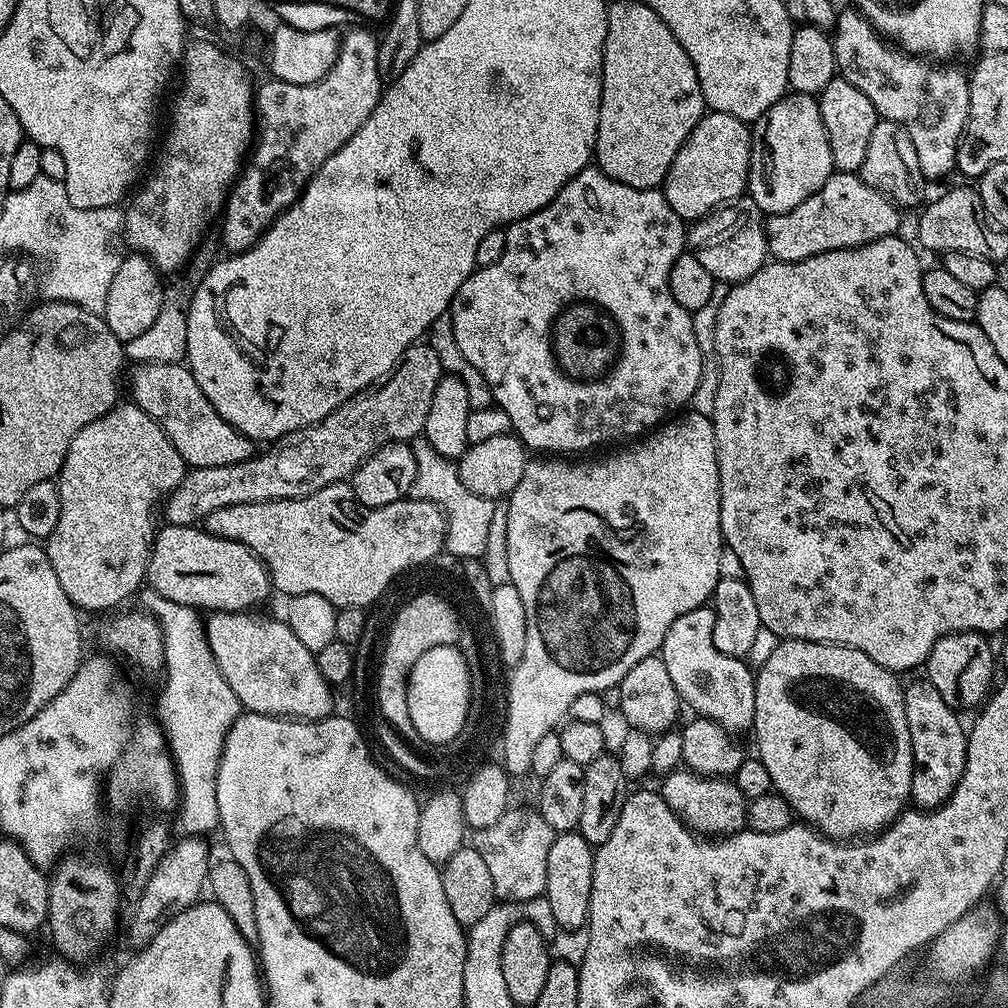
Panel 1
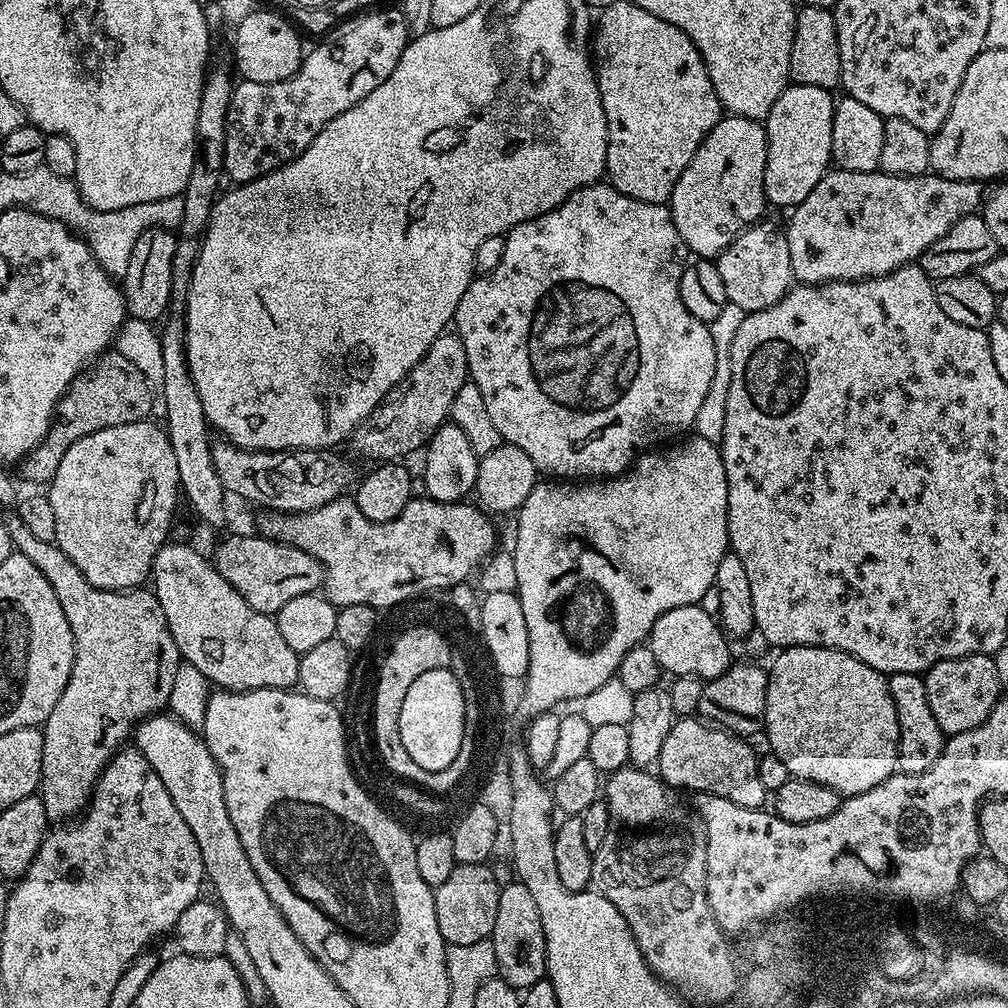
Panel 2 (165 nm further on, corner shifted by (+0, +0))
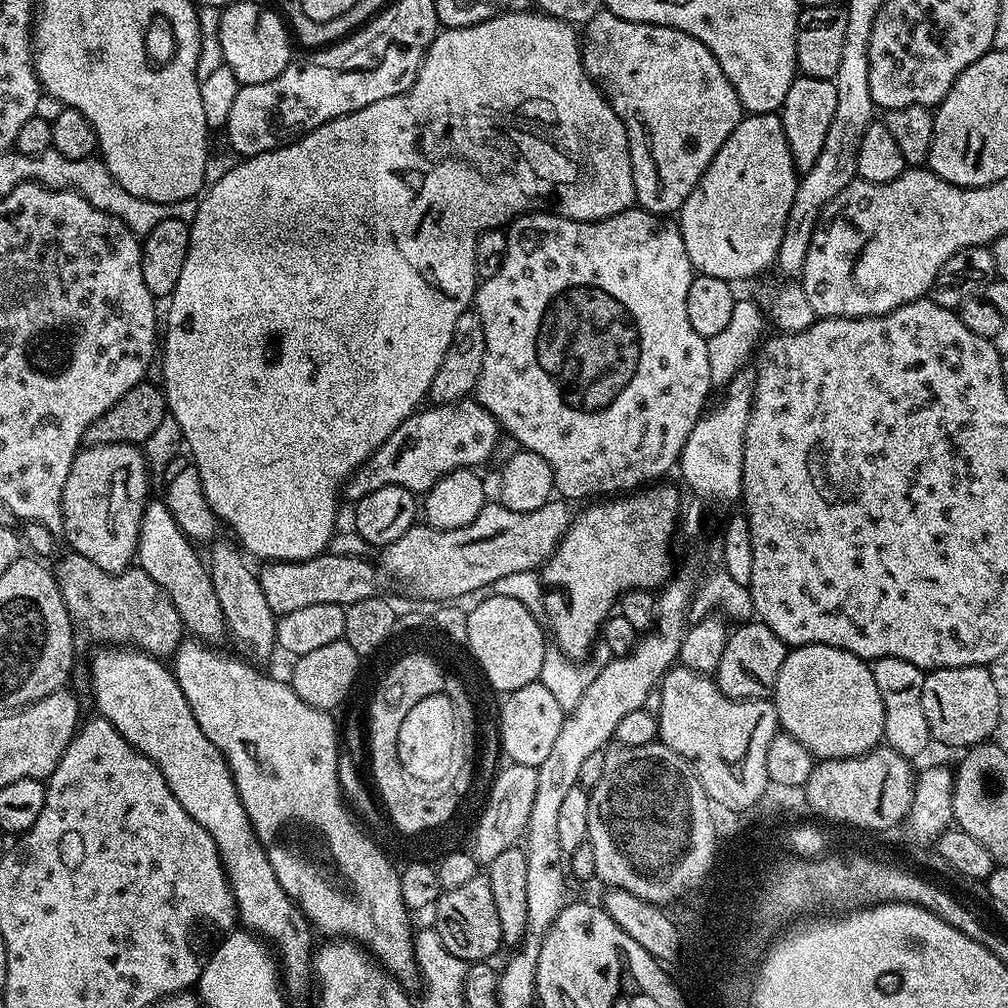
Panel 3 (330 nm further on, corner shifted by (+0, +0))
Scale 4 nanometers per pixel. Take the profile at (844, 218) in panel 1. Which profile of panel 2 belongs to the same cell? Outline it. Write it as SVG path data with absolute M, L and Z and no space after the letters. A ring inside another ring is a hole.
M829 170L818 182L818 186L814 186L814 190L810 190L810 194L806 194L806 198L801 204L791 209L788 220L788 228L786 227L786 235L788 245L790 246L790 266L792 267L792 275L799 283L802 284L828 284L831 280L868 280L871 276L885 276L894 271L895 268L901 268L903 264L911 264L919 261L920 255L931 246L938 238L942 238L942 234L946 234L946 230L950 230L950 226L954 226L954 222L958 222L963 216L971 216L981 207L982 192L980 196L980 188L982 188L979 180L947 180L945 176L937 176L935 174L925 174L923 176L892 176L888 172L879 170L874 172L841 172L839 170Z

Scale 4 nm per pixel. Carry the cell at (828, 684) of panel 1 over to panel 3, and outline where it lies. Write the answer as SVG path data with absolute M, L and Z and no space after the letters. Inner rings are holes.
M801 644L789 651L788 657L782 662L782 670L778 670L778 682L774 693L776 705L776 719L783 731L790 733L803 748L810 750L813 757L820 760L833 760L834 758L850 758L851 756L864 756L877 747L884 738L884 711L882 710L882 694L878 694L878 686L874 686L874 674L865 661L846 650L838 650L834 646L825 644Z

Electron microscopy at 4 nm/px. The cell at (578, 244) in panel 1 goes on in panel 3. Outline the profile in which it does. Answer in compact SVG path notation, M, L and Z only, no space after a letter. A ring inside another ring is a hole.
M639 206L627 208L605 220L575 220L552 210L532 210L517 216L507 225L506 231L508 241L502 270L498 270L494 278L480 280L474 297L474 310L478 318L482 318L482 332L486 334L486 354L482 358L482 374L476 383L474 399L490 410L501 429L507 435L509 432L523 451L542 454L542 458L550 462L554 489L565 501L627 494L667 477L664 475L677 467L686 438L690 438L690 430L694 430L705 411L708 391L714 388L710 378L707 339L690 326L690 318L686 314L686 293L690 291L694 269L686 254L686 242L682 242L679 223Z

